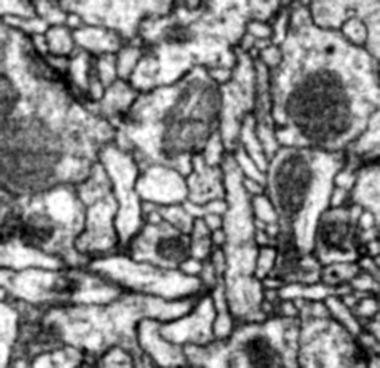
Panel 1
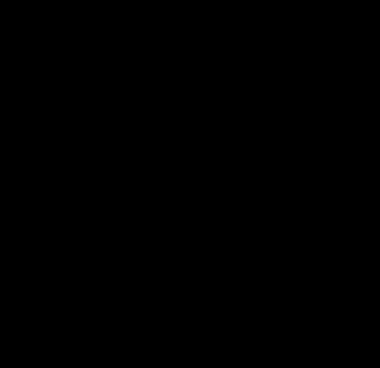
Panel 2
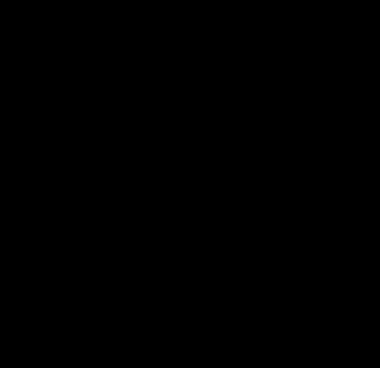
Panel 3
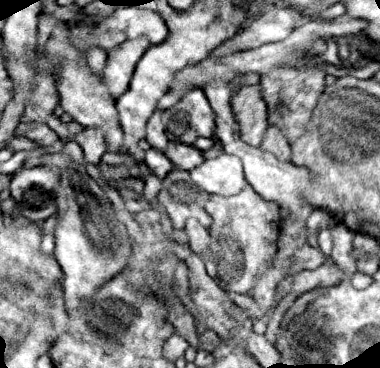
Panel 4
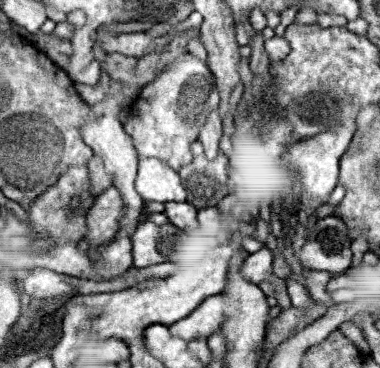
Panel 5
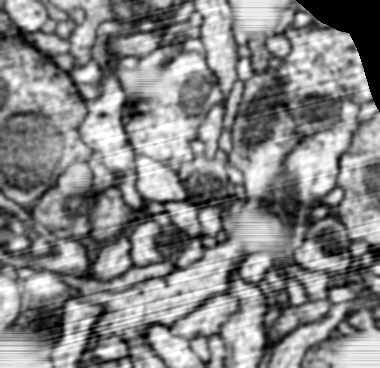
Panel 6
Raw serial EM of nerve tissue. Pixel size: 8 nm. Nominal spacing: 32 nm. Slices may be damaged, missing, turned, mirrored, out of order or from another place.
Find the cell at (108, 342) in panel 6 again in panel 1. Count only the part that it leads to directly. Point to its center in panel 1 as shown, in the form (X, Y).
(117, 362)

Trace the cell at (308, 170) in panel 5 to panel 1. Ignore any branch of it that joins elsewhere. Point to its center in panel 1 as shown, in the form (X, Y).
(300, 180)

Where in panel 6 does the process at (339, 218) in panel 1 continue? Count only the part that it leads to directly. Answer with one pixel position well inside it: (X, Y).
(326, 250)

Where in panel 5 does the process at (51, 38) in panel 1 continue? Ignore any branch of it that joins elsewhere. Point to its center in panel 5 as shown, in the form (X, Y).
(65, 32)

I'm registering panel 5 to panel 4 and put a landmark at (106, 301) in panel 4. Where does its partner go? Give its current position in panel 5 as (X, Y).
(314, 123)

